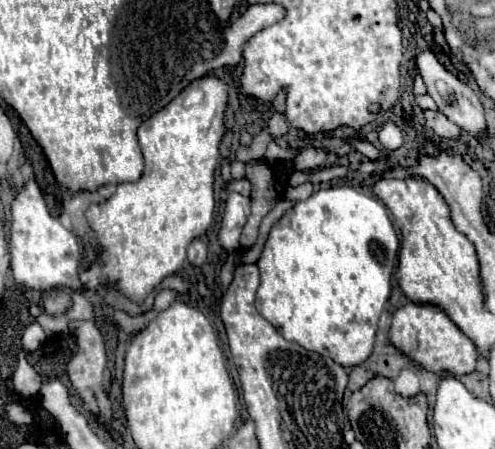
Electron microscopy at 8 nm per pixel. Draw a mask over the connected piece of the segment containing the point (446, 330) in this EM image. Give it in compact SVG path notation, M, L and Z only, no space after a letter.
M406 303L392 315L392 325L388 331L388 341L404 355L408 355L414 363L422 365L432 373L452 373L464 375L472 373L478 363L478 351L474 343L448 319L448 315L432 305Z

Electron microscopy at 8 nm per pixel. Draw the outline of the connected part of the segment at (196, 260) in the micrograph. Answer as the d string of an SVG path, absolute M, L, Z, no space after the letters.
M194 239L188 247L188 261L194 267L200 267L206 261L206 243L202 239Z

